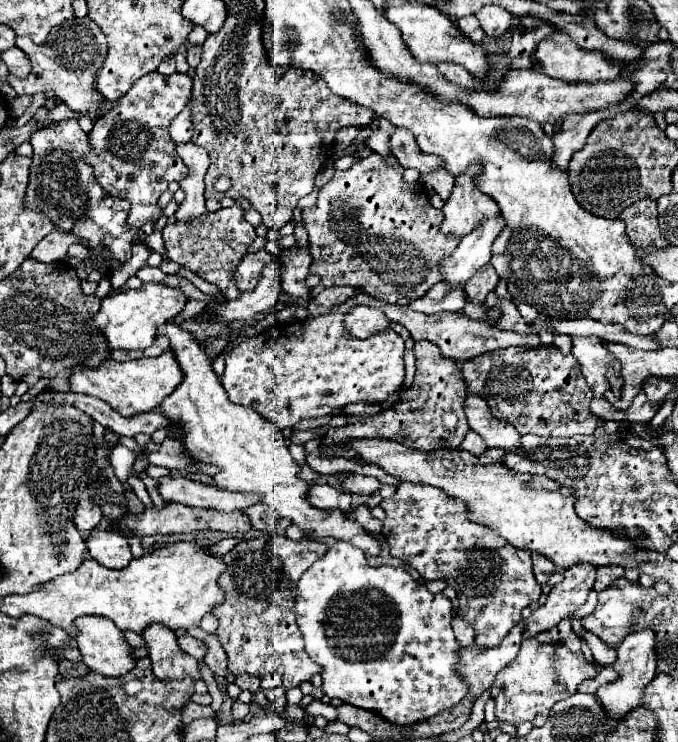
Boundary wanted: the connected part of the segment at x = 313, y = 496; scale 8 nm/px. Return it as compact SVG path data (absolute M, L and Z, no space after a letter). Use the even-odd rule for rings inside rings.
M317 483L311 485L311 491L307 493L307 501L313 507L319 507L321 511L339 509L339 511L347 513L351 507L351 495L349 493L337 491L331 485L317 485Z

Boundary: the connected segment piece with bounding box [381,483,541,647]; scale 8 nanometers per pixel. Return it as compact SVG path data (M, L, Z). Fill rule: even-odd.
M401 483L397 493L381 503L387 517L383 521L383 537L391 547L391 555L399 557L407 565L411 565L425 581L445 579L459 593L459 615L467 619L477 637L475 643L481 647L499 645L507 631L519 623L521 609L529 607L535 599L541 597L541 587L531 571L531 551L521 551L511 547L497 531L491 531L485 525L477 525L467 519L463 513L463 501L451 499L445 491L425 483Z

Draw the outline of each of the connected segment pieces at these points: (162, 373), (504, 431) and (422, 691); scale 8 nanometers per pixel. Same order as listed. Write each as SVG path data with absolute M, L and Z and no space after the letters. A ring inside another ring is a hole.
M167 349L159 357L141 357L135 361L107 361L103 367L97 369L81 369L75 367L71 375L71 391L85 393L99 397L107 401L115 411L119 411L123 417L147 413L163 403L171 391L183 381L183 371L179 371L179 363L175 363L175 355L171 355L171 349Z
M467 391L465 415L469 427L485 439L487 447L501 447L505 451L513 451L519 447L521 435L517 433L517 429L511 423L505 423L505 419L495 419L481 395Z
M337 541L299 579L297 625L305 639L305 651L323 667L323 693L353 707L379 715L393 725L413 725L447 711L467 695L467 681L459 675L459 641L451 629L451 601L445 593L431 593L421 581L399 567L371 567L363 551Z

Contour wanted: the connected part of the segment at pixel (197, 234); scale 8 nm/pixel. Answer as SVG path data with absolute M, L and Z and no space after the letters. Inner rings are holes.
M235 203L233 207L219 209L215 213L207 211L207 215L203 215L203 219L199 219L199 223L173 221L163 229L161 235L165 241L163 243L165 255L171 261L193 271L195 275L199 275L207 283L213 283L217 287L225 285L223 293L227 299L239 297L239 291L237 291L235 281L233 281L233 271L241 263L241 259L245 257L251 241L257 237L255 227L245 221L245 211L241 205Z

